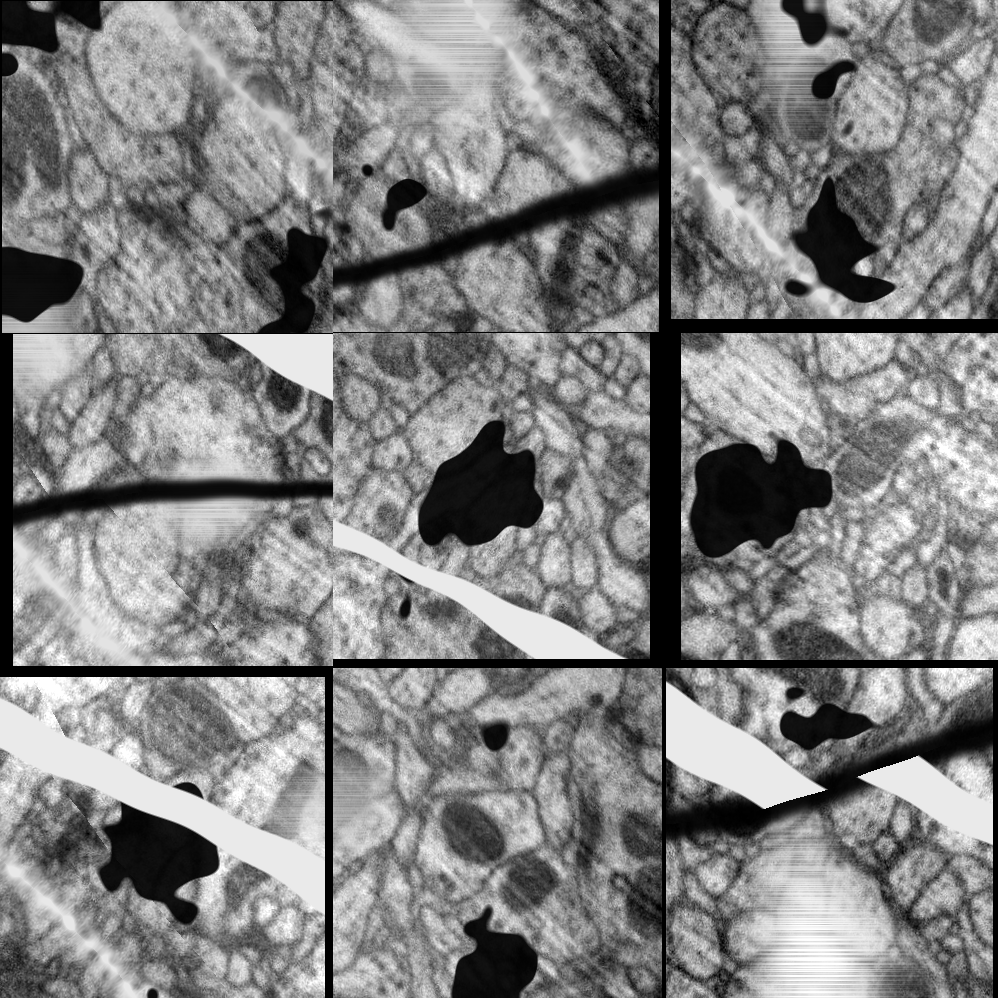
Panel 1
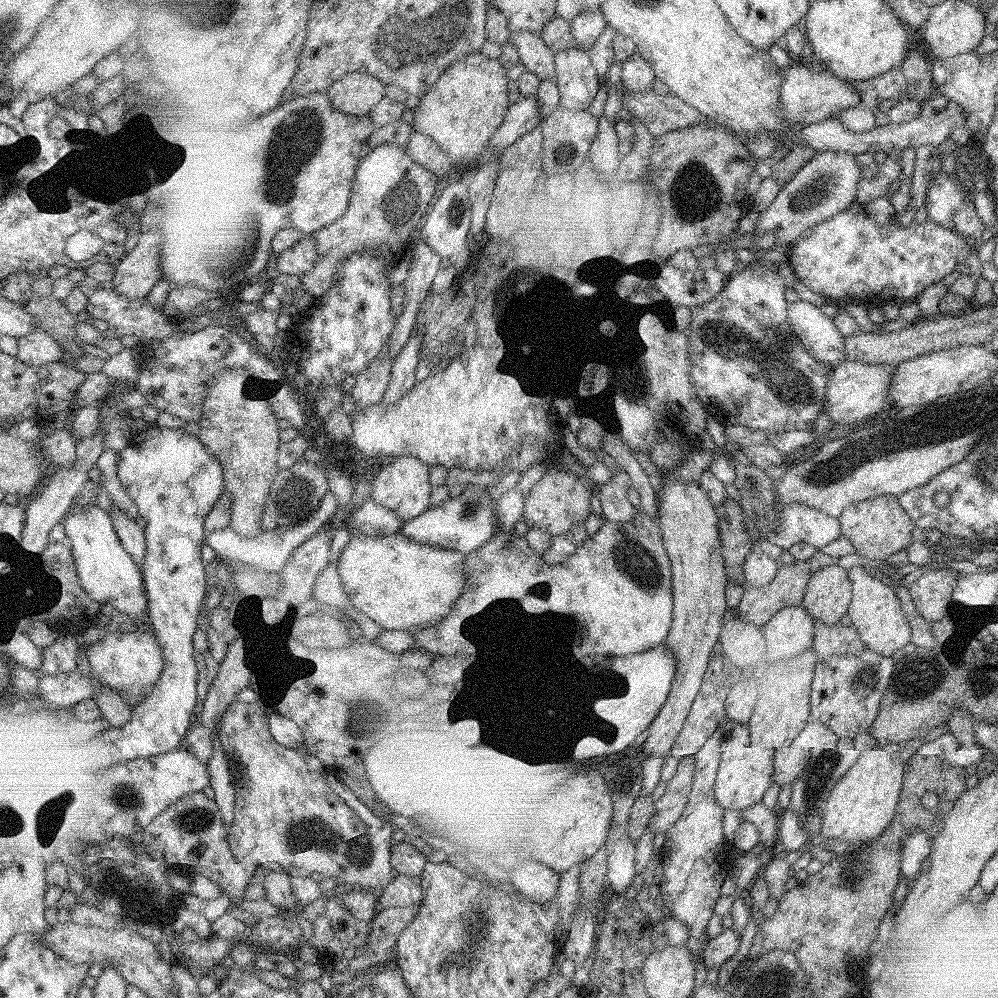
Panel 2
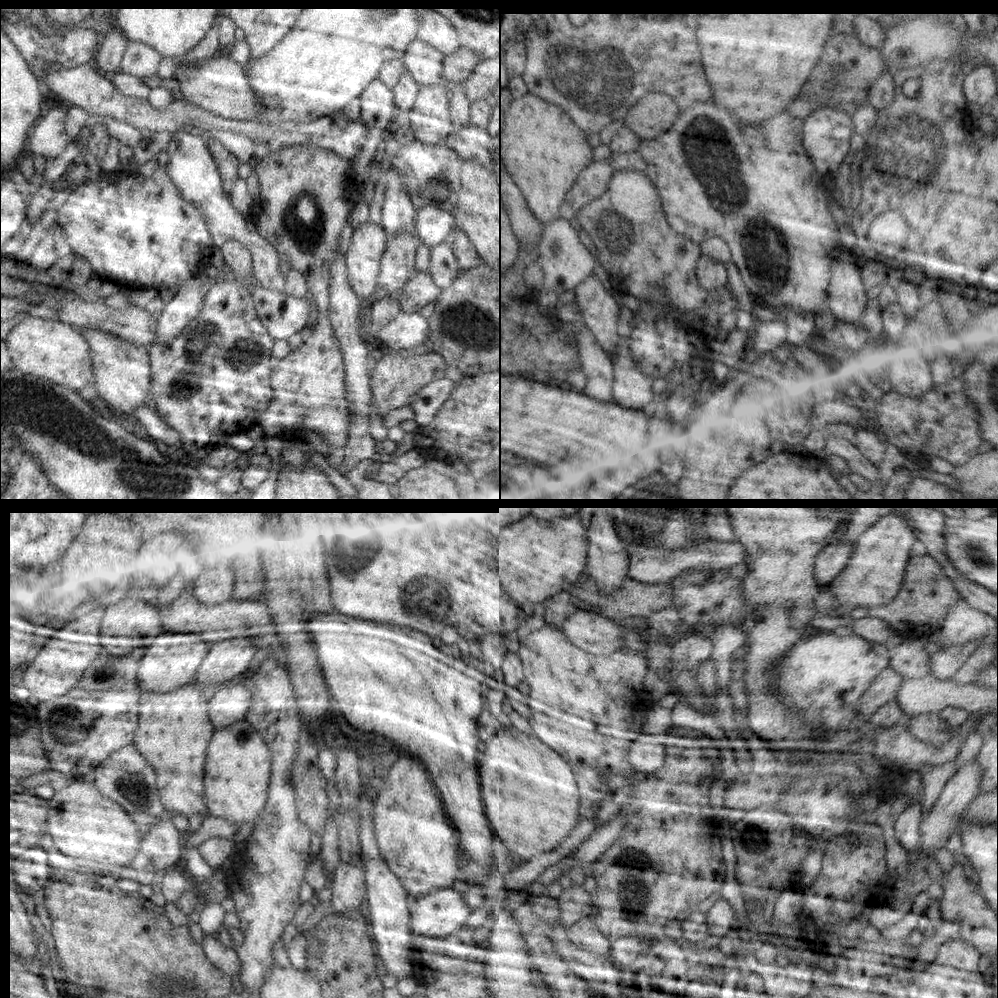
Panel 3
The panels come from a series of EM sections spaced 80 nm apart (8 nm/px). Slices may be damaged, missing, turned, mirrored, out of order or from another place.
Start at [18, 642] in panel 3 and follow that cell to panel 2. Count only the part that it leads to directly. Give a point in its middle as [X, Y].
[931, 591]

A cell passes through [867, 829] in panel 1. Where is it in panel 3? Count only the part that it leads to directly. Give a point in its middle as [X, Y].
[101, 553]

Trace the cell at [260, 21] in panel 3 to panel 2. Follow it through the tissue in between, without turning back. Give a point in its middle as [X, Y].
[755, 3]

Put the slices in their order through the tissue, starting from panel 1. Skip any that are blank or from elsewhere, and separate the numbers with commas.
1, 2, 3

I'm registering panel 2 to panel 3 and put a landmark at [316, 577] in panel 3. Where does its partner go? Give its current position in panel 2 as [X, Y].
[681, 590]

